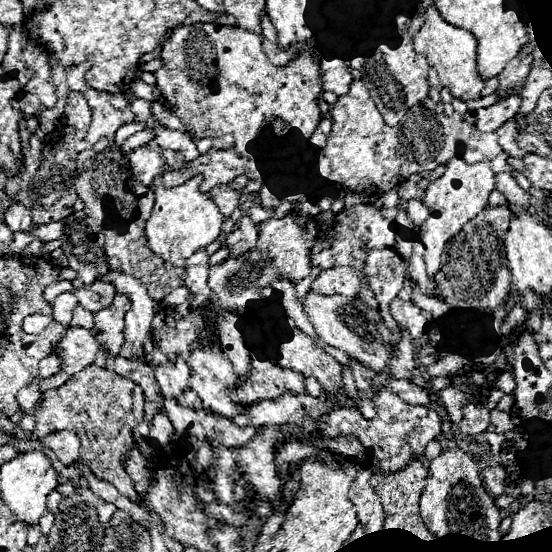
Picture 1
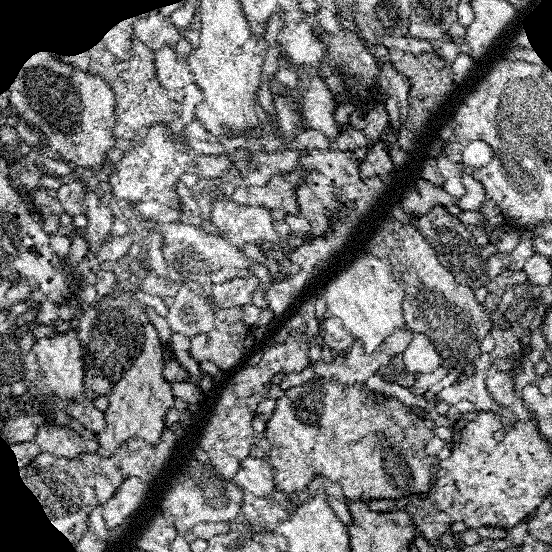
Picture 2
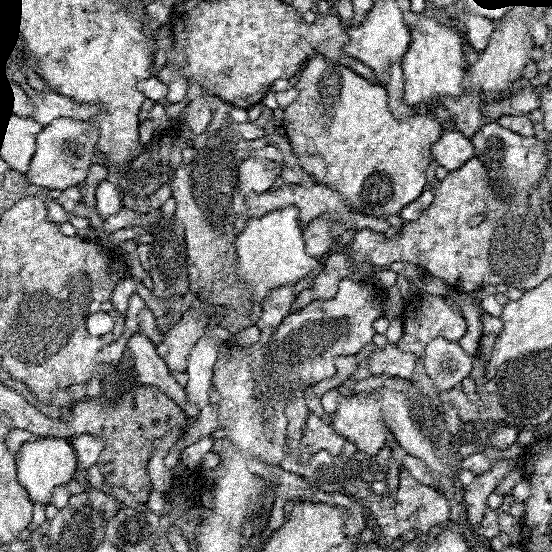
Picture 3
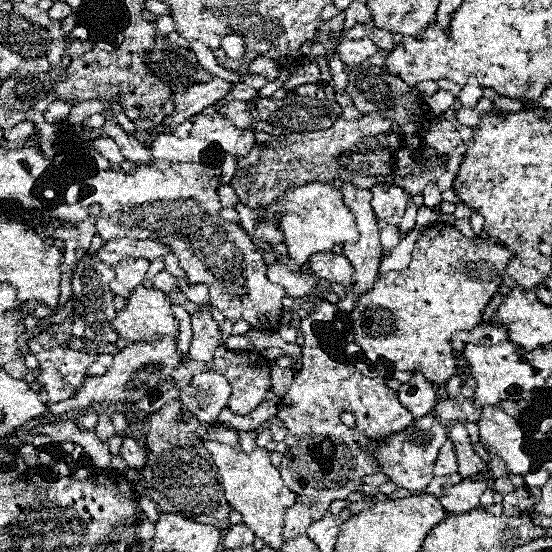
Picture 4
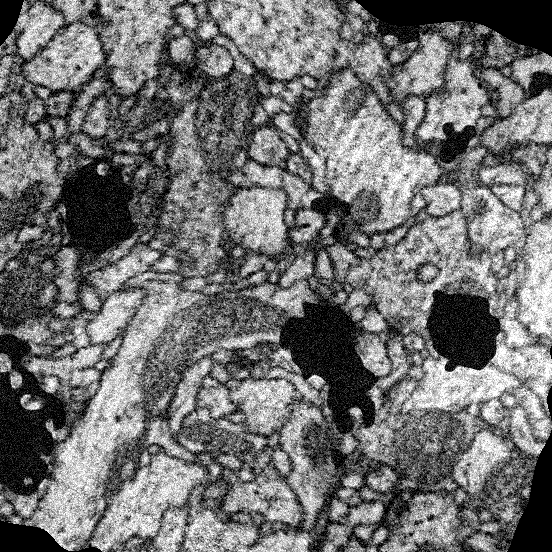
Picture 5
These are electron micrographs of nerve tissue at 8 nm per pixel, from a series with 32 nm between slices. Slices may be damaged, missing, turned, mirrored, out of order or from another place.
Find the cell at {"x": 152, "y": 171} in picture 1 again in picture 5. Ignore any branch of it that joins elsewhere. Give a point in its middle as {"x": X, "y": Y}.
{"x": 268, "y": 146}

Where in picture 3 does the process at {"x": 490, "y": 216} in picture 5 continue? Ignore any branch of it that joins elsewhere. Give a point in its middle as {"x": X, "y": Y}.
{"x": 516, "y": 164}

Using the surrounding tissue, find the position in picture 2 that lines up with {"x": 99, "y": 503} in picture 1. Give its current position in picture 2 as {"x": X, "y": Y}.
{"x": 422, "y": 32}

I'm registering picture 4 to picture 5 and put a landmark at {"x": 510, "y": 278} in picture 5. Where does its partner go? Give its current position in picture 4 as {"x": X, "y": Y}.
{"x": 372, "y": 500}

